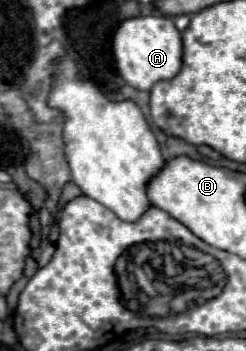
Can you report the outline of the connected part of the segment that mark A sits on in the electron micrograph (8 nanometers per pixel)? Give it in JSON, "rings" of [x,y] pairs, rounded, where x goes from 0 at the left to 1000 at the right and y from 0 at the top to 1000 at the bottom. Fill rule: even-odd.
{"rings":[[[545,46],[504,57],[455,103],[455,160],[480,211],[561,256],[610,256],[650,228],[691,228],[740,188],[740,108],[683,46]]]}

